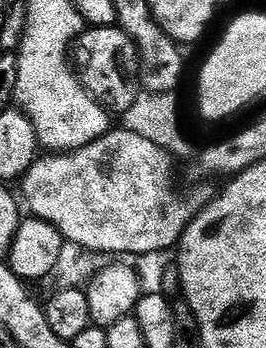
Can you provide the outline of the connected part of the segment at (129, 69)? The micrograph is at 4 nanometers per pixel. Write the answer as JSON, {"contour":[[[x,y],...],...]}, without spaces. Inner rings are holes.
{"contour":[[[90,27],[72,45],[72,68],[87,93],[107,110],[125,111],[135,101],[138,49],[120,27]]]}

